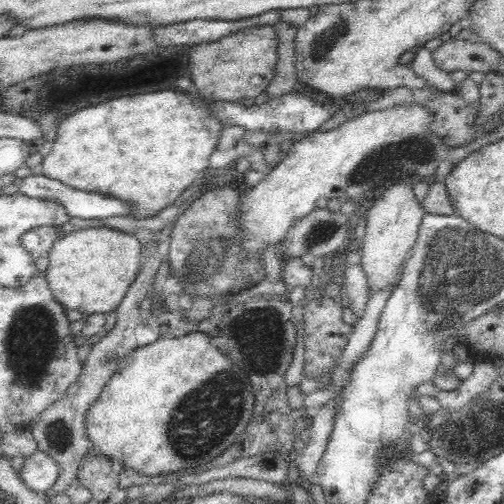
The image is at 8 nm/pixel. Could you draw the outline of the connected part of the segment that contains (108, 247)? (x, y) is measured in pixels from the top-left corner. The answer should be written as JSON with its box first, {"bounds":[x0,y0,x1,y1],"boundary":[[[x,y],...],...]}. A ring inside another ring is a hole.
{"bounds":[47,225,143,315],"boundary":[[[106,225],[79,229],[56,239],[49,254],[47,285],[54,299],[64,306],[65,311],[77,310],[84,315],[113,312],[122,302],[129,286],[134,283],[141,264],[143,248],[133,234],[128,234]],[[76,248],[84,256],[76,258]]]}

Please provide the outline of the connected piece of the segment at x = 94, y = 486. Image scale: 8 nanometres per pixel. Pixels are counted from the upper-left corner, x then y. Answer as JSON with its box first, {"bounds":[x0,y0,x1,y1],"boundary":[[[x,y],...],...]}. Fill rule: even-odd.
{"bounds":[75,446,118,502],"boundary":[[[94,446],[91,450],[78,462],[75,478],[80,481],[92,493],[94,499],[98,502],[105,502],[112,492],[118,490],[118,474],[112,471],[112,461],[104,455],[100,455],[94,451]]]}

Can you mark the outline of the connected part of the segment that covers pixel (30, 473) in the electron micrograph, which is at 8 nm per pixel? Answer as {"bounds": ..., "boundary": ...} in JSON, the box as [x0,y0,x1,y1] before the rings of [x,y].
{"bounds":[21,451,60,493],"boundary":[[[37,451],[25,458],[21,473],[24,484],[36,493],[44,493],[57,481],[60,469],[54,458]]]}

